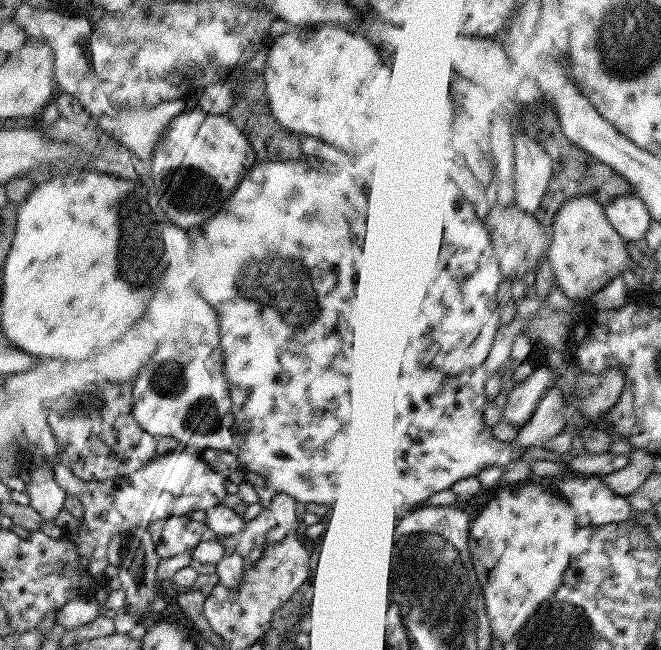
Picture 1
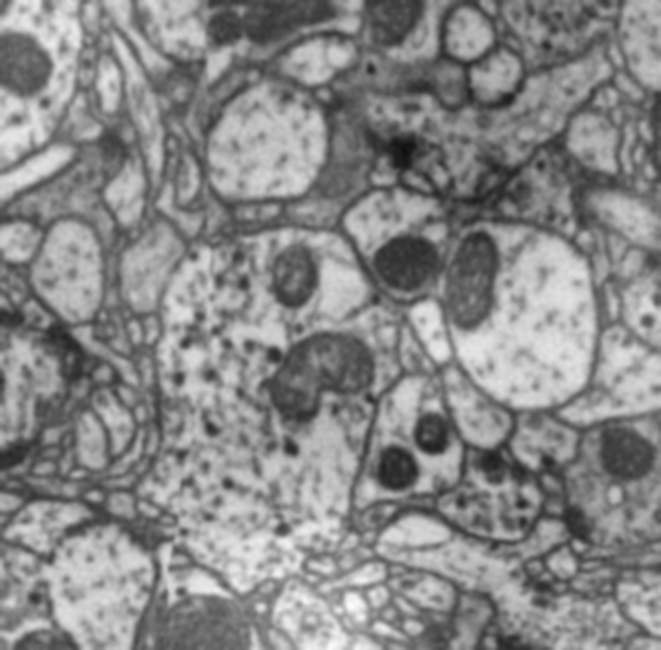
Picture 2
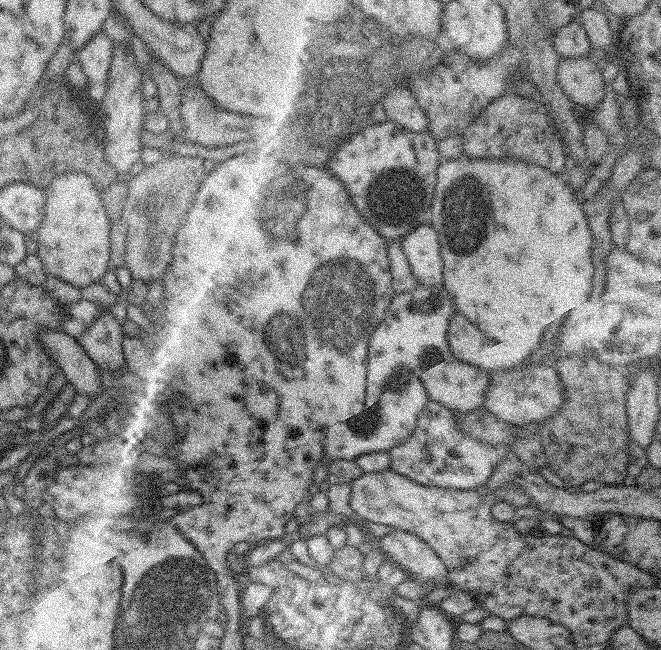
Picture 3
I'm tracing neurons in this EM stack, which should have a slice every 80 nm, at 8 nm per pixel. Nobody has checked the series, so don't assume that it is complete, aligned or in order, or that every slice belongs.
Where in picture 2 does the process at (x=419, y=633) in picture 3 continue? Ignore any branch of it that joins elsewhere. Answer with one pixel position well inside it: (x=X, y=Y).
(x=472, y=612)

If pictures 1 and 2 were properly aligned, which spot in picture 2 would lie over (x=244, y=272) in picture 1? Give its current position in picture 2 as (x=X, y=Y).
(x=357, y=358)

